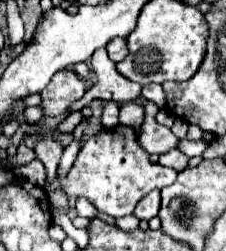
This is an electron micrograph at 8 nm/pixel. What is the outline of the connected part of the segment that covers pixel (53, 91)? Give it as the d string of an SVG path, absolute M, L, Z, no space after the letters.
M60 69L52 81L40 91L42 111L46 117L62 115L74 101L78 101L86 93L84 83L72 69Z

